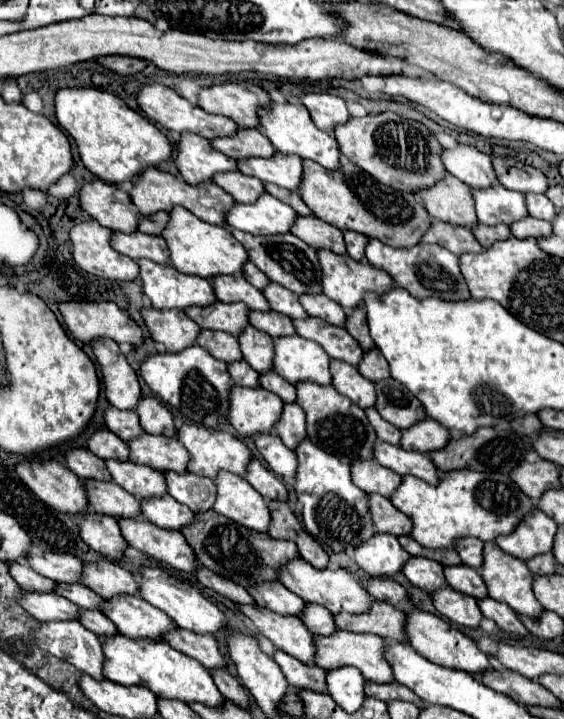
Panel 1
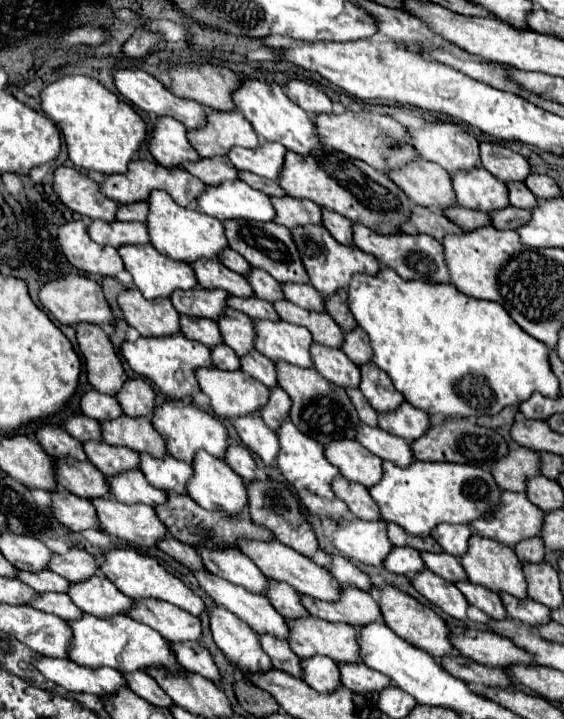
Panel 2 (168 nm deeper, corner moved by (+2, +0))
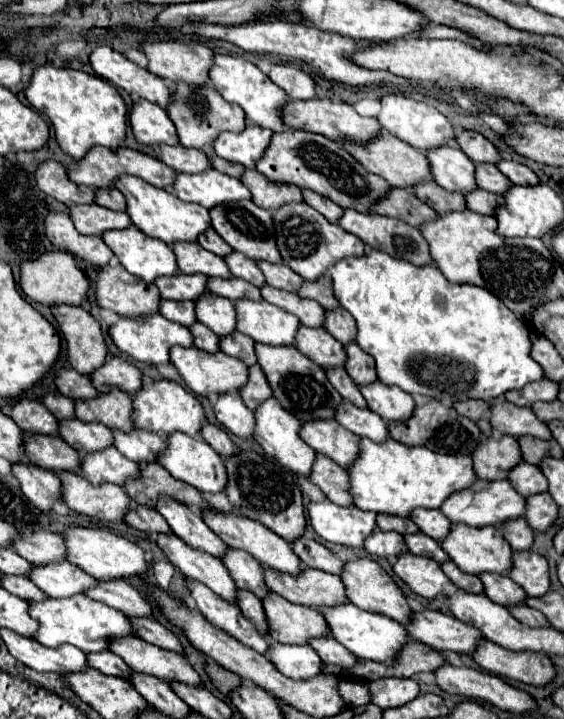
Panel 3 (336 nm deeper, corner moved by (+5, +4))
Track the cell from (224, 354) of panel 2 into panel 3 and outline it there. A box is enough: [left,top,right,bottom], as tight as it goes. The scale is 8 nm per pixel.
[190,322,220,352]

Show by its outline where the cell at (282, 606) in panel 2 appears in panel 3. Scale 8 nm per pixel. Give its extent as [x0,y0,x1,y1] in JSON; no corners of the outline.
[222,548,270,600]

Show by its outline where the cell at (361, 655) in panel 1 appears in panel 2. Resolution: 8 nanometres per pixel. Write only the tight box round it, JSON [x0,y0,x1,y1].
[287,616,361,662]

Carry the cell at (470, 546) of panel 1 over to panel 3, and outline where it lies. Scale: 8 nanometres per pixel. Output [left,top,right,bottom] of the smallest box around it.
[412,508,452,540]

